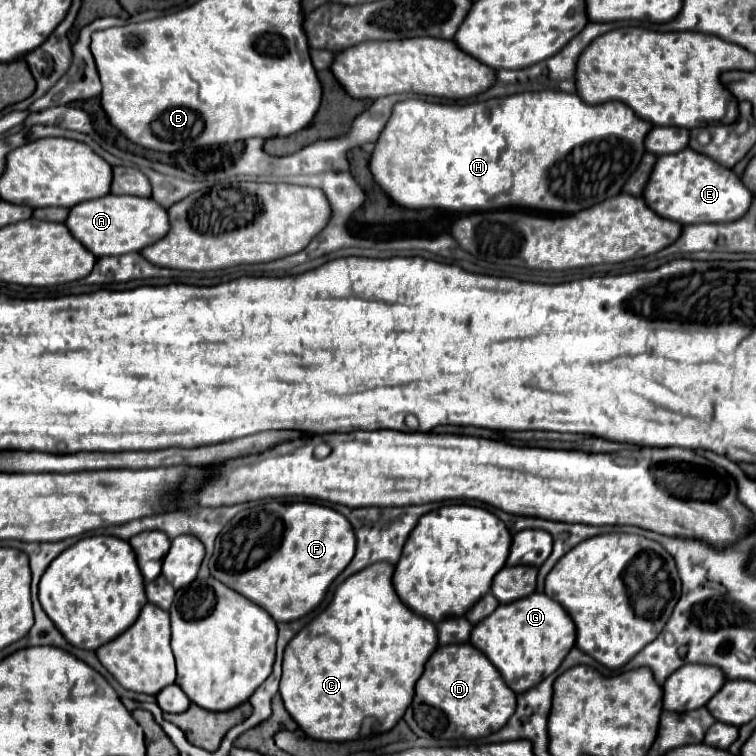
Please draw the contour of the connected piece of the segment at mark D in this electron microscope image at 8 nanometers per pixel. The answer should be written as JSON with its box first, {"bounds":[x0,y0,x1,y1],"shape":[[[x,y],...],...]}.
{"bounds":[405,643,515,739],"shape":[[[471,643],[459,645],[439,645],[435,653],[425,663],[425,671],[415,687],[415,699],[411,709],[405,713],[405,723],[417,737],[435,737],[435,739],[459,739],[459,737],[485,737],[493,731],[499,731],[515,711],[515,693],[509,691],[499,671],[473,647]]]}

